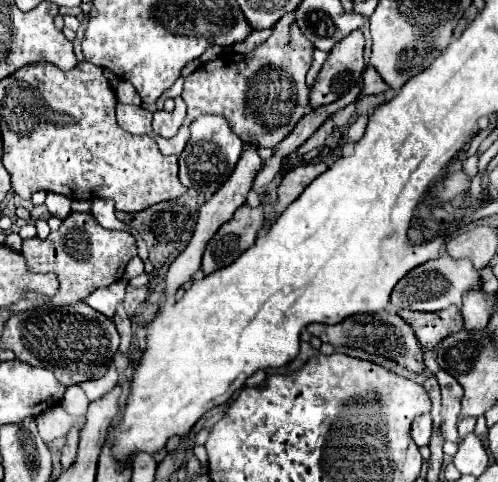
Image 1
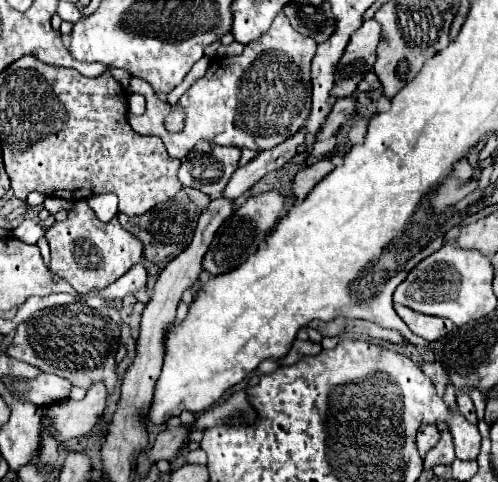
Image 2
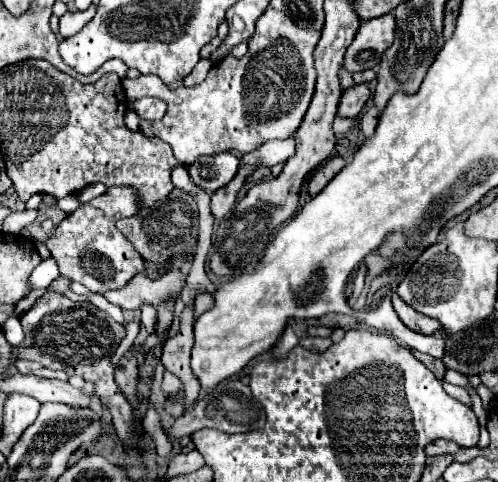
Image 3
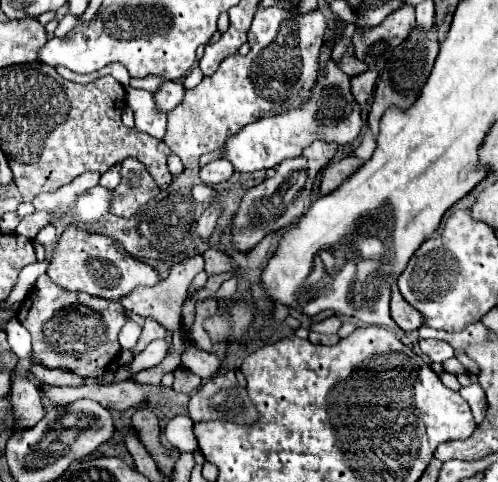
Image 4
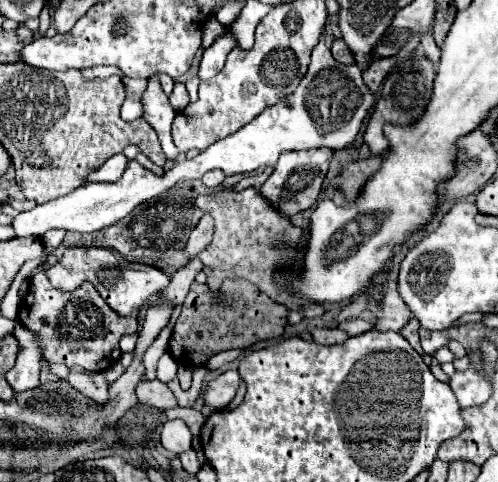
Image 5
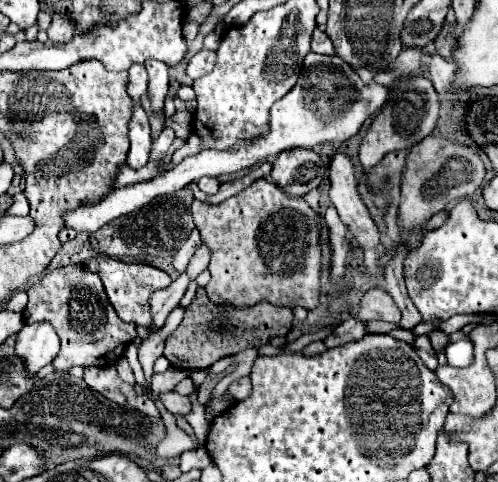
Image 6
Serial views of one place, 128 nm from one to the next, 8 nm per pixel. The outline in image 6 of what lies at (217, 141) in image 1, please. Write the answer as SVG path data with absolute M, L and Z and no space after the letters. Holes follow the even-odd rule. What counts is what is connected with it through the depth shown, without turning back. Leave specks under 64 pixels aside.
M204 176L204 178L198 180L198 188L204 190L206 194L216 194L218 192L218 186L220 186L218 178L212 178L212 176Z

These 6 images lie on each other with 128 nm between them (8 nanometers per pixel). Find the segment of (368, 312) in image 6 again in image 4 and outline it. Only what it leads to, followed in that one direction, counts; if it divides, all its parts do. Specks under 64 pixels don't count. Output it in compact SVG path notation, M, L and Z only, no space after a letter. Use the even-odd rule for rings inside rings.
M396 284L392 286L390 310L392 310L394 322L396 322L402 330L406 330L406 332L418 330L418 328L424 324L424 316L422 316L416 308L412 308L412 306L402 298L402 294L398 292L398 286L396 286Z

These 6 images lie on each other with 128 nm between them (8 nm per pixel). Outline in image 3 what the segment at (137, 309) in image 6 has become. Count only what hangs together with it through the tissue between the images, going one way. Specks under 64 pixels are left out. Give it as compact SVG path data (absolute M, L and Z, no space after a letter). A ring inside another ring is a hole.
M120 186L110 188L106 194L90 200L88 204L76 208L76 212L66 216L46 238L46 248L56 258L60 274L84 284L90 292L120 288L128 284L132 276L142 274L144 272L142 256L132 244L128 244L128 240L116 228L116 220L132 216L139 210L136 192L128 186Z

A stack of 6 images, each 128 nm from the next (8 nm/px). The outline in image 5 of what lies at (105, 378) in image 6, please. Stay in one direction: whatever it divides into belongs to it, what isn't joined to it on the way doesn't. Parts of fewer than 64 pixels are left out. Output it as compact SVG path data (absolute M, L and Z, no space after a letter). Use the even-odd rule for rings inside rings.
M70 368L70 374L64 380L98 404L104 404L108 400L108 384L102 372L88 374L82 368ZM180 406L167 410L166 416L168 420L183 420L194 436L200 435L200 430L206 420L200 411Z

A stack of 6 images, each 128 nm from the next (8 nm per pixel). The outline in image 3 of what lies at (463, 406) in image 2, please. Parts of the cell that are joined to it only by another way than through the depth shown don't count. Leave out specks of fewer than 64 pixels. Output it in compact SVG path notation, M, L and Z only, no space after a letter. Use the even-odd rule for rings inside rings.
M444 382L444 390L446 390L446 394L450 394L450 396L452 396L452 398L456 398L456 400L460 400L462 404L466 404L466 406L472 406L472 398L470 398L470 394L468 394L464 388Z

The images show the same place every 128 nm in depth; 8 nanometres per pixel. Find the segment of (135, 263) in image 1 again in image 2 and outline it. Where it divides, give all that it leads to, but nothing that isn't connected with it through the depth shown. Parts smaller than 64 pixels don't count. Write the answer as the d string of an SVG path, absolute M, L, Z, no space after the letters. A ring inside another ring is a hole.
M136 264L124 276L120 276L114 284L110 284L108 288L98 290L98 292L104 298L124 298L128 294L134 294L142 286L146 286L146 270L142 264Z

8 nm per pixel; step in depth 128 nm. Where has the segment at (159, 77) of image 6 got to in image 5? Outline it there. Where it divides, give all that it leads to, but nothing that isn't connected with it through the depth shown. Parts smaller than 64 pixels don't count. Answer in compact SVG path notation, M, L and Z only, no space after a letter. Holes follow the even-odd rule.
M152 76L148 80L148 88L142 94L142 118L156 130L160 146L168 160L176 160L180 154L170 136L170 124L172 124L174 116L176 116L176 112L170 106L168 96L162 92L158 78Z

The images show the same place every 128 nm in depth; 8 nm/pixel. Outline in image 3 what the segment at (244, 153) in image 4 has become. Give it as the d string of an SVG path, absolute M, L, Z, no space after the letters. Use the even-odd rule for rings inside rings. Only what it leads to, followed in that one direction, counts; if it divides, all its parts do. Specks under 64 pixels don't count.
M294 138L272 140L268 144L262 144L256 152L244 154L242 162L248 162L248 164L260 162L262 166L274 166L278 162L284 162L284 160L292 158L294 154L296 154L296 142L294 142Z

